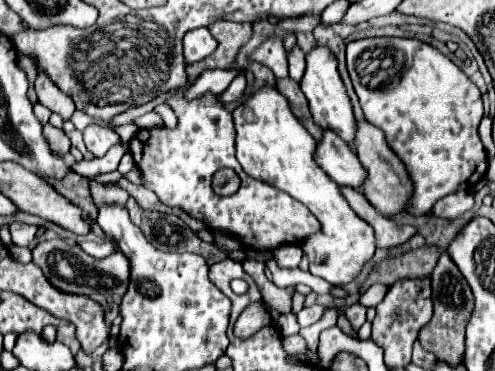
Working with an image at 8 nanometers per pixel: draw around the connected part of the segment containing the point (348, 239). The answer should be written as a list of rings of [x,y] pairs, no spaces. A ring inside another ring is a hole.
[[[276,87],[254,89],[250,97],[234,109],[232,119],[236,127],[236,157],[242,169],[250,177],[286,191],[296,201],[312,209],[320,221],[320,233],[302,241],[302,249],[310,259],[308,271],[332,285],[350,283],[376,251],[374,231],[350,209],[340,193],[340,187],[316,165],[314,137],[294,117],[288,101],[284,101]]]

